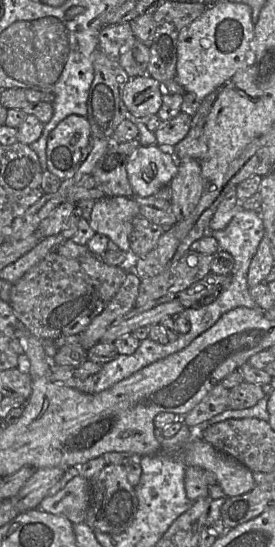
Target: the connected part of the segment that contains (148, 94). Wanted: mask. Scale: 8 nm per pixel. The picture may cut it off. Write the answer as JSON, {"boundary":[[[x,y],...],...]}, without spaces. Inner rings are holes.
{"boundary":[[[150,76],[130,78],[124,87],[123,102],[132,119],[142,119],[158,113],[162,105],[163,85]]]}

